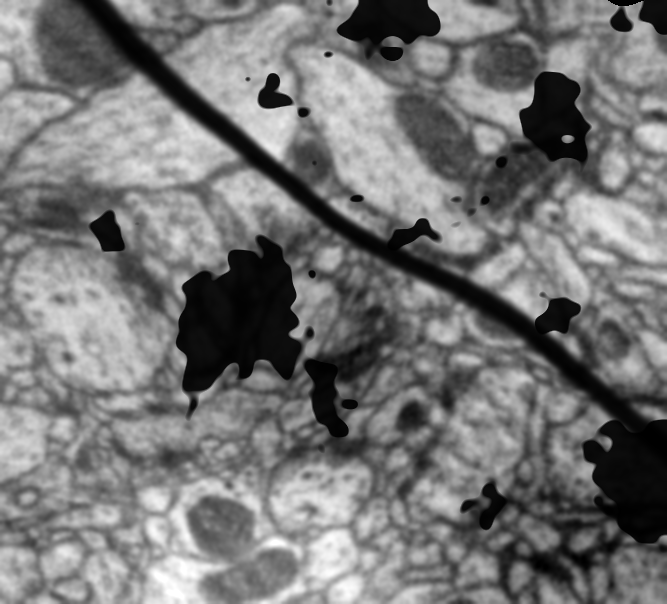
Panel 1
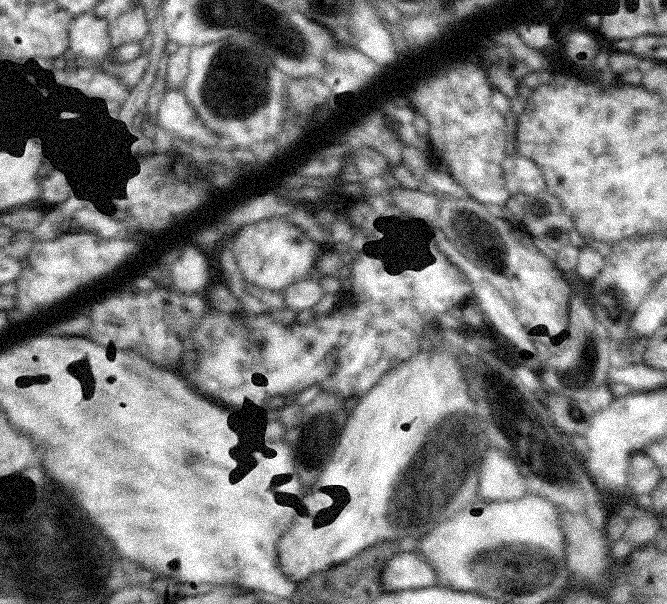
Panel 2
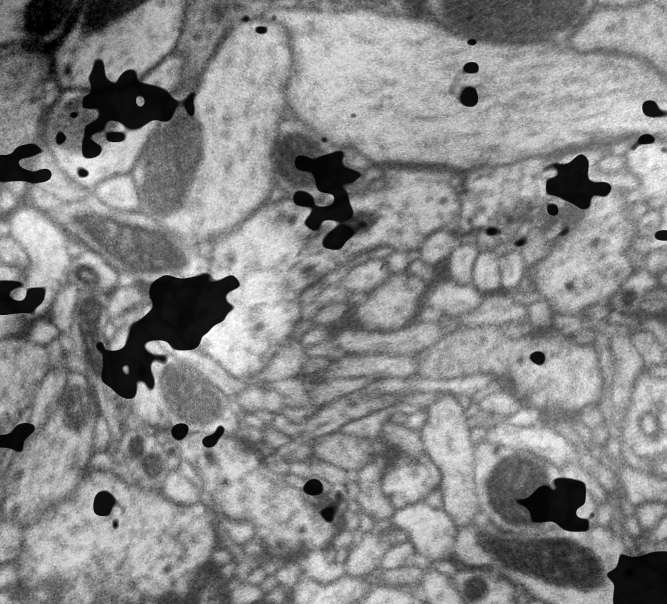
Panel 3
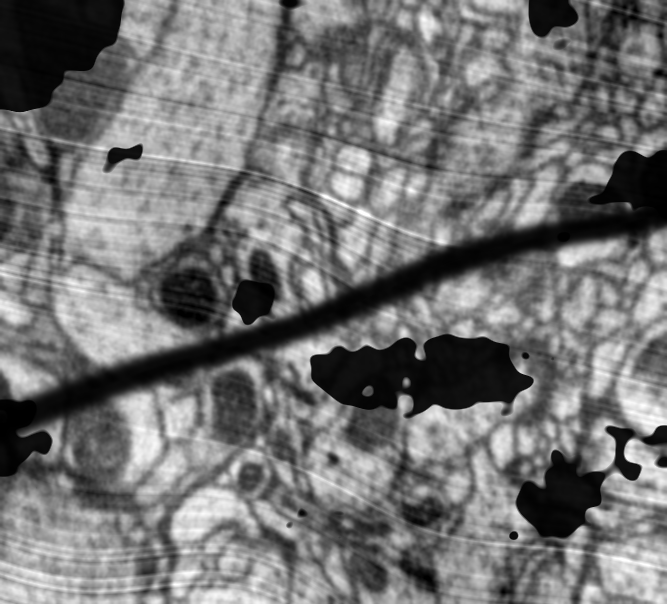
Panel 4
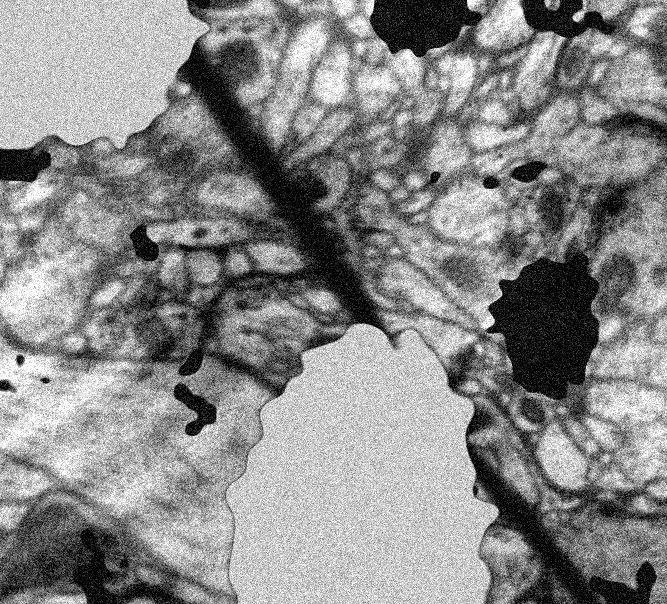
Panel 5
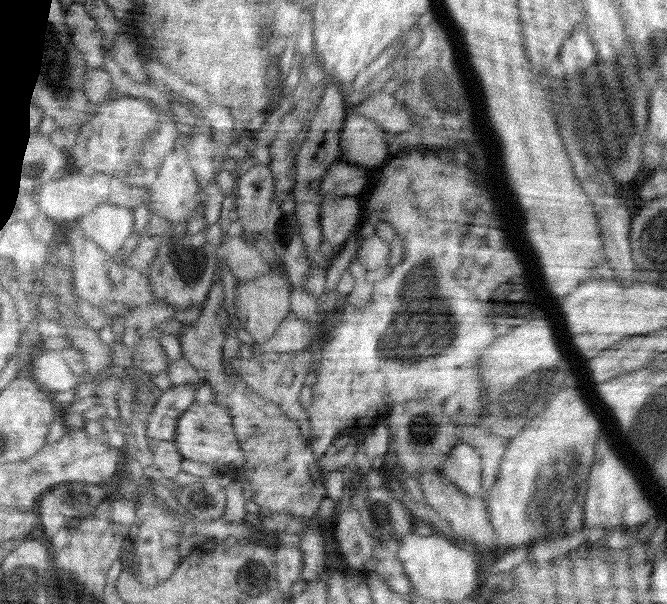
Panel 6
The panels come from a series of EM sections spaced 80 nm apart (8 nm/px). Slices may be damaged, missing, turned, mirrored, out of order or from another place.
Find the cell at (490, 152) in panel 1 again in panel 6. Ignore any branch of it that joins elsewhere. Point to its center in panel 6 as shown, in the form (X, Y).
(462, 466)

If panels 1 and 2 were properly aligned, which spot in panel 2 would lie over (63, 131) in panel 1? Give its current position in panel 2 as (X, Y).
(35, 410)

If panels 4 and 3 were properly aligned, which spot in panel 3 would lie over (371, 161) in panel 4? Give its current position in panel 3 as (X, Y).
(514, 281)

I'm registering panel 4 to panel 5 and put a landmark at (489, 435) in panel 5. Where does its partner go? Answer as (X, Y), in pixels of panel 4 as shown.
(219, 419)

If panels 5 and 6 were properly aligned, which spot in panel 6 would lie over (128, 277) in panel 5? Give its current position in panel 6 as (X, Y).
(380, 60)

